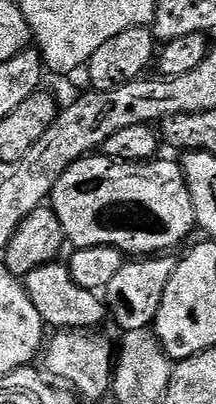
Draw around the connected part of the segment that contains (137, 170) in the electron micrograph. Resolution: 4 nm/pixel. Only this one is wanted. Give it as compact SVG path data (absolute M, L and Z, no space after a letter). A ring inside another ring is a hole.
M92 153L82 159L78 159L73 165L69 165L69 169L65 169L65 173L61 173L61 181L57 181L57 185L51 190L49 200L50 208L55 211L57 218L60 219L61 229L66 242L75 249L80 247L112 247L123 252L124 256L127 257L154 257L174 252L176 250L174 247L181 246L190 237L191 231L194 232L196 230L193 201L189 197L189 189L185 185L182 166L178 162L170 163L169 160L163 158L159 157L146 163L124 163L117 159L109 159L102 153Z

